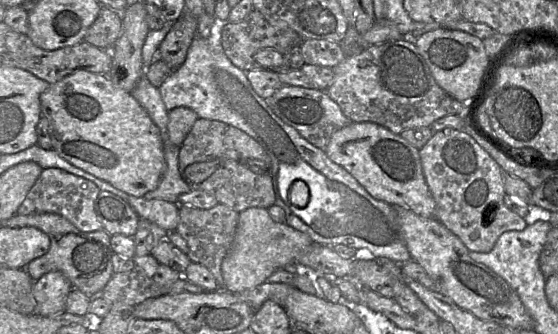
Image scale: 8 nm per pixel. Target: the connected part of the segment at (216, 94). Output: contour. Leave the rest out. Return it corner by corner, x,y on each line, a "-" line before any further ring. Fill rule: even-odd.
219,33
217,38
214,36
202,38
196,35
184,63
173,70
159,90
168,112
177,107
189,108
199,118
221,121
244,131
264,148
271,160
275,204
284,210
287,225
308,234
317,244
326,246
343,244
354,249
368,249
374,257
389,259
399,265
411,260
393,206
373,198
348,171
333,162
324,149
311,144
295,128
281,120
270,108
267,100
253,90
246,72
228,59
219,42
-
297,180
303,181
309,188
310,198
304,208
287,205
290,187

